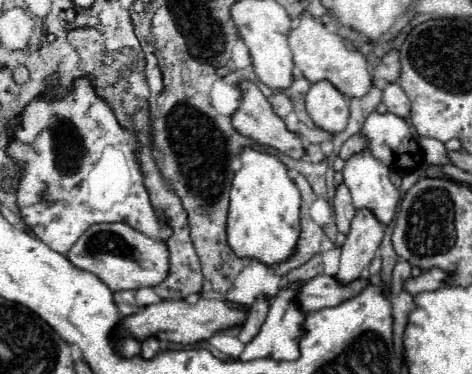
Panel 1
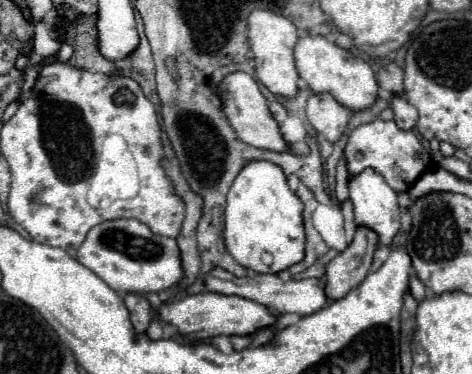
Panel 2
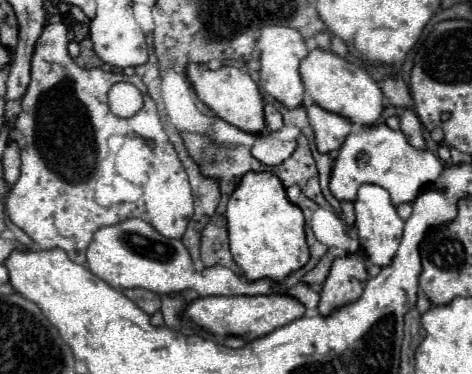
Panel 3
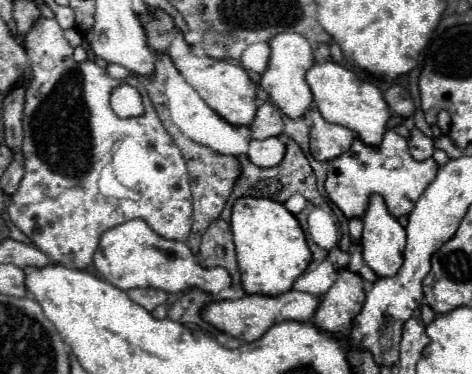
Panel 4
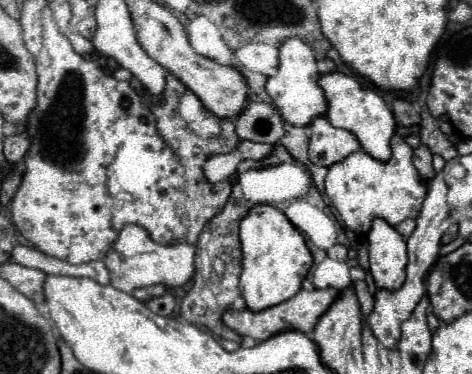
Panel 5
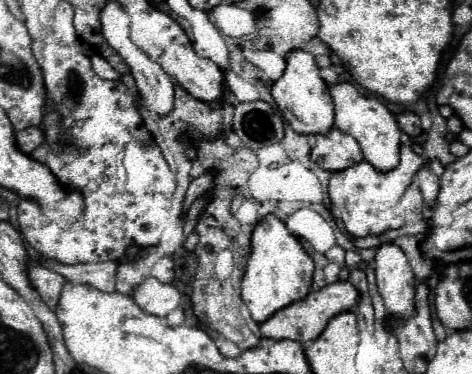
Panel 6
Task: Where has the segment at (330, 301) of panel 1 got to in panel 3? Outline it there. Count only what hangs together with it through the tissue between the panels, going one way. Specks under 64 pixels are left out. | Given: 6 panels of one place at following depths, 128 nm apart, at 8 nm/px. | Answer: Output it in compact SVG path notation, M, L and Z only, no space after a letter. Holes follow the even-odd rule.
M130 218L120 224L100 228L86 250L86 258L90 272L114 288L144 288L156 294L178 294L182 290L196 290L198 296L234 296L234 294L254 296L254 294L284 292L298 298L306 308L316 308L320 298L308 284L296 284L294 288L286 290L284 286L278 286L268 278L248 282L246 278L238 278L230 268L224 266L210 266L204 268L202 274L198 274L182 240L166 238L158 234L148 222L138 218Z

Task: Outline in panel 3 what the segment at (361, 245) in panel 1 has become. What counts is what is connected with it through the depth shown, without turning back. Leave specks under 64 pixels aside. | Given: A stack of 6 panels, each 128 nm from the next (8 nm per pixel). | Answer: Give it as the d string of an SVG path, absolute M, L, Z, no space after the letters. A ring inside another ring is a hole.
M362 248L356 254L336 258L320 292L318 312L322 316L328 316L328 312L334 312L336 308L352 304L352 300L360 298L360 292L364 290L366 282L368 272L364 266Z

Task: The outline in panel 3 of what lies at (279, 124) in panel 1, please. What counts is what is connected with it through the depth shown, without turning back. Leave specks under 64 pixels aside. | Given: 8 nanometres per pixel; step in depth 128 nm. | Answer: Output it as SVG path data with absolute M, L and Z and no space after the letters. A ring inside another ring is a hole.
M188 64L186 66L186 76L190 84L194 86L196 96L222 120L230 122L232 126L258 134L264 130L264 102L258 92L256 82L250 78L248 72L234 68L234 66L220 66L218 70L204 68L202 64Z

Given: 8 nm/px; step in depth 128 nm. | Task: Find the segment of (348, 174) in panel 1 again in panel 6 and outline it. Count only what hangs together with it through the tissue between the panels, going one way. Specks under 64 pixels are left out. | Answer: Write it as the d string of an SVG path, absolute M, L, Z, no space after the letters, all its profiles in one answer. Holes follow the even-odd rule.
M382 244L376 252L374 262L376 262L376 282L380 296L384 298L386 310L392 316L400 316L402 320L414 316L416 282L404 252L394 244Z

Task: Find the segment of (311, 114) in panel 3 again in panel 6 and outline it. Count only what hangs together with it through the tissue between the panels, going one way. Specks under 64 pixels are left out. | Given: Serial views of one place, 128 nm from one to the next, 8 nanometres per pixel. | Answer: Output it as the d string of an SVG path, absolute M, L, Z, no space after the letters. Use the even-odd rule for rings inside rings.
M332 128L328 134L316 136L316 146L312 148L312 160L328 172L340 172L362 162L364 156L358 142L352 136Z

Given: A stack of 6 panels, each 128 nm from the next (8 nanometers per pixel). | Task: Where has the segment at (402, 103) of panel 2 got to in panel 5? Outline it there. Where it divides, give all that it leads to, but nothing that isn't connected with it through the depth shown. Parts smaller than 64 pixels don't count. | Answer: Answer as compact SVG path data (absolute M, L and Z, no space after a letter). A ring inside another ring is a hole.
M420 146L414 150L414 166L424 182L434 178L434 168L432 168L432 154L426 146Z

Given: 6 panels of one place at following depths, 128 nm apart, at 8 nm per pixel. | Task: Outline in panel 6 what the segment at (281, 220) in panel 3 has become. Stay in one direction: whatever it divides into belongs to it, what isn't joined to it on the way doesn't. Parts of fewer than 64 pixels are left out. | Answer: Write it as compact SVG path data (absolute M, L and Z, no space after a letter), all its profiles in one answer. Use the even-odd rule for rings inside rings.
M266 216L252 234L252 254L242 278L242 300L252 318L262 324L292 302L304 300L312 288L314 262L304 252L300 240L288 232L276 216Z

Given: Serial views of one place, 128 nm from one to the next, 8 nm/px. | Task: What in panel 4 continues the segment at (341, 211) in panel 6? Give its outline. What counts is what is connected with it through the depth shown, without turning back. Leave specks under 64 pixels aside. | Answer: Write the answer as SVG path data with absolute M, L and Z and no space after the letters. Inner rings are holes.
M388 130L380 148L370 148L362 140L354 140L348 152L334 158L328 164L326 192L328 198L344 212L346 218L362 218L368 200L374 194L380 194L388 206L388 212L394 218L408 216L416 206L416 200L428 188L428 184L436 178L438 164L428 158L424 162L416 162L408 152L408 142L394 130Z

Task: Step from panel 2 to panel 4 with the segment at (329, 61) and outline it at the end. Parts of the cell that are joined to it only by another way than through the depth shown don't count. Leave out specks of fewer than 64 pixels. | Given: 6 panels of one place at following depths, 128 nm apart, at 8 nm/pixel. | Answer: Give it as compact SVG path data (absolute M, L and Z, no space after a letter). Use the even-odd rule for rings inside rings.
M336 62L314 64L306 72L306 82L314 94L314 104L318 106L324 120L350 128L352 132L358 134L358 138L364 144L372 148L380 146L380 140L384 138L384 132L386 132L386 122L390 120L392 114L388 104L384 102L382 92L374 84L360 80L352 70L342 68Z

